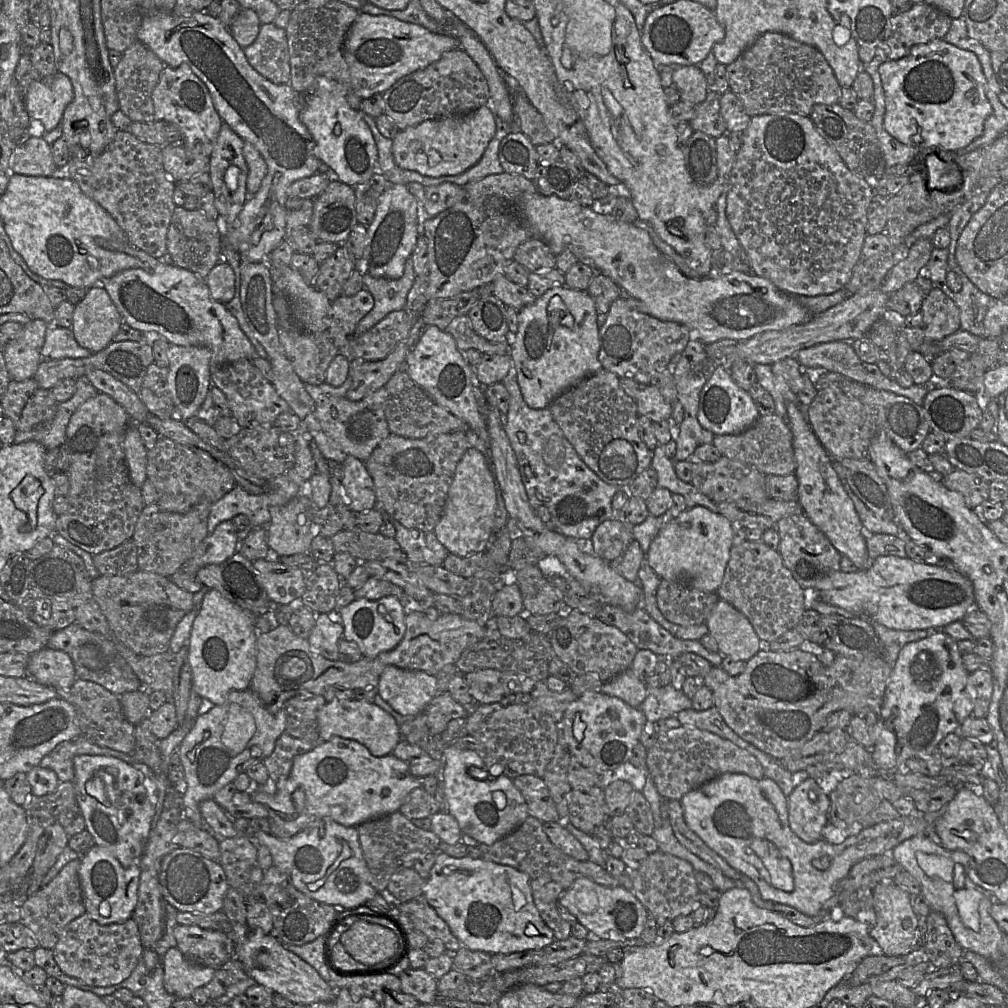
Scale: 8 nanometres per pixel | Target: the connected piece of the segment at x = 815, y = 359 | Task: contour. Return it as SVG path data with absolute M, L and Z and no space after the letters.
M848 341L821 343L800 350L793 358L796 359L805 369L810 370L813 375L815 375L815 372L818 371L835 372L849 378L850 380L862 383L877 390L889 391L897 395L907 397L918 405L922 405L928 392L927 387L931 387L917 384L908 388L901 387L895 380L884 375L877 364L870 364L860 359L855 352L852 343Z

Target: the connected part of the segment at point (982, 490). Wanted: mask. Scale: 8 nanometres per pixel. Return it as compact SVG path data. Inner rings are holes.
M955 469L940 480L948 489L960 492L967 505L974 510L989 499L989 482L975 474Z

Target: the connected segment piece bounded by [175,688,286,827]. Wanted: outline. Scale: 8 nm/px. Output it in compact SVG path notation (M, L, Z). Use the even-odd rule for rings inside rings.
M250 688L232 691L221 706L206 703L203 712L177 750L185 778L175 785L177 791L183 795L185 819L203 827L200 803L213 799L225 785L233 783L240 773L245 773L249 767L269 757L285 728L285 709L271 714Z

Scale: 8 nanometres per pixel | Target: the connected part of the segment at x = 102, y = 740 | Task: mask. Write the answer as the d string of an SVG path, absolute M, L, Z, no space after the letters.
M76 679L70 688L55 689L58 697L70 703L76 714L79 736L91 743L125 754L132 754L135 747L135 726L123 714L119 696L94 682Z

